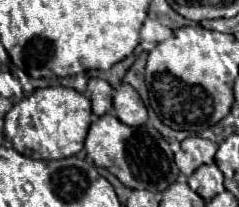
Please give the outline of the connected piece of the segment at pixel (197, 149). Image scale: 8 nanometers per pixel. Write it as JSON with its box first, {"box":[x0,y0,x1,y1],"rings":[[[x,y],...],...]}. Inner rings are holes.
{"box":[174,136,217,176],"rings":[[[191,136],[181,142],[181,152],[174,155],[174,162],[181,174],[191,176],[199,166],[214,162],[217,149],[216,143],[203,140],[199,136]]]}

